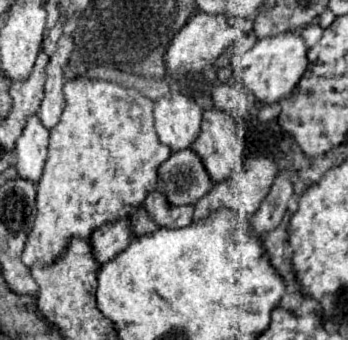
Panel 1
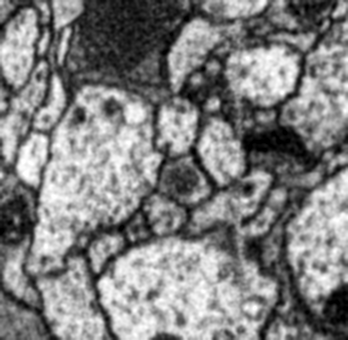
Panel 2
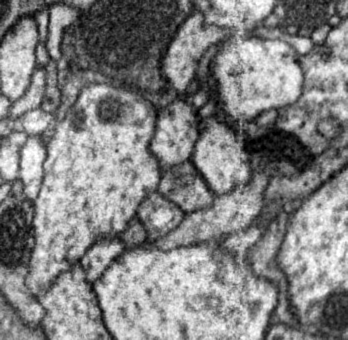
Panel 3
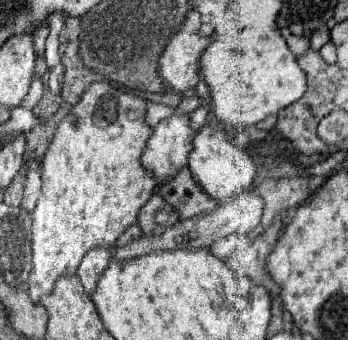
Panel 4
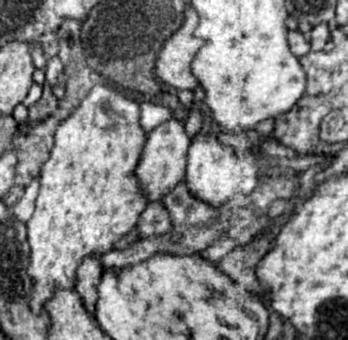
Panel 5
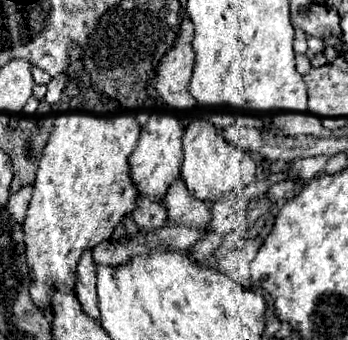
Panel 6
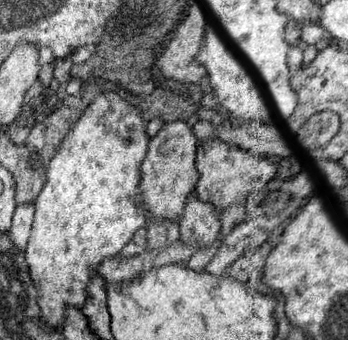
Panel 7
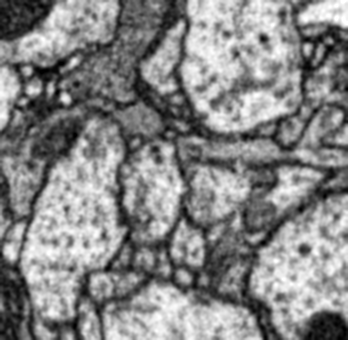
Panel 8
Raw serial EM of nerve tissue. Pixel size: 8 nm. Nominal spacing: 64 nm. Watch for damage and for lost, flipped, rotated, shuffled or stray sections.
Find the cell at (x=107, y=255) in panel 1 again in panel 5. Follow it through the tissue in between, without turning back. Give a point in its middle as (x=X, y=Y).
(x=89, y=276)

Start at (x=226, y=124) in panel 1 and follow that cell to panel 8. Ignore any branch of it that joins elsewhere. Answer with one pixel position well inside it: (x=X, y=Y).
(x=216, y=191)

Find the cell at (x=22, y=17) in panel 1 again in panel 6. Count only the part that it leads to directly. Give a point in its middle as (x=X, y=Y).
(x=13, y=86)

